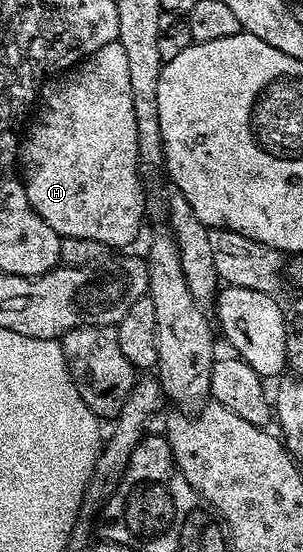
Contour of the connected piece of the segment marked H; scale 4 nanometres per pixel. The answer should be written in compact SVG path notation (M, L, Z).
M119 41L103 44L90 58L46 81L39 91L36 110L33 123L32 118L28 123L29 131L27 126L19 142L19 170L31 208L62 238L83 237L99 241L105 248L132 247L129 245L141 230L141 218L146 217L147 194L141 191L143 183L137 174L135 108L131 104L131 75L123 44Z

